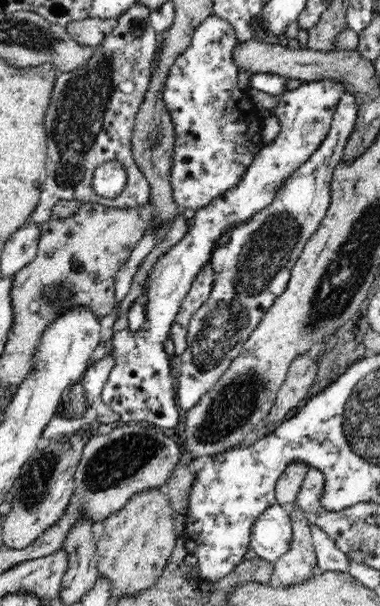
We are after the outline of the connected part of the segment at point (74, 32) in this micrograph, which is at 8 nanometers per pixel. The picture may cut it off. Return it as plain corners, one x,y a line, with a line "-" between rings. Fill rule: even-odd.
89,16
87,19
66,25
67,33
84,46
98,46
117,25
118,17
103,19

